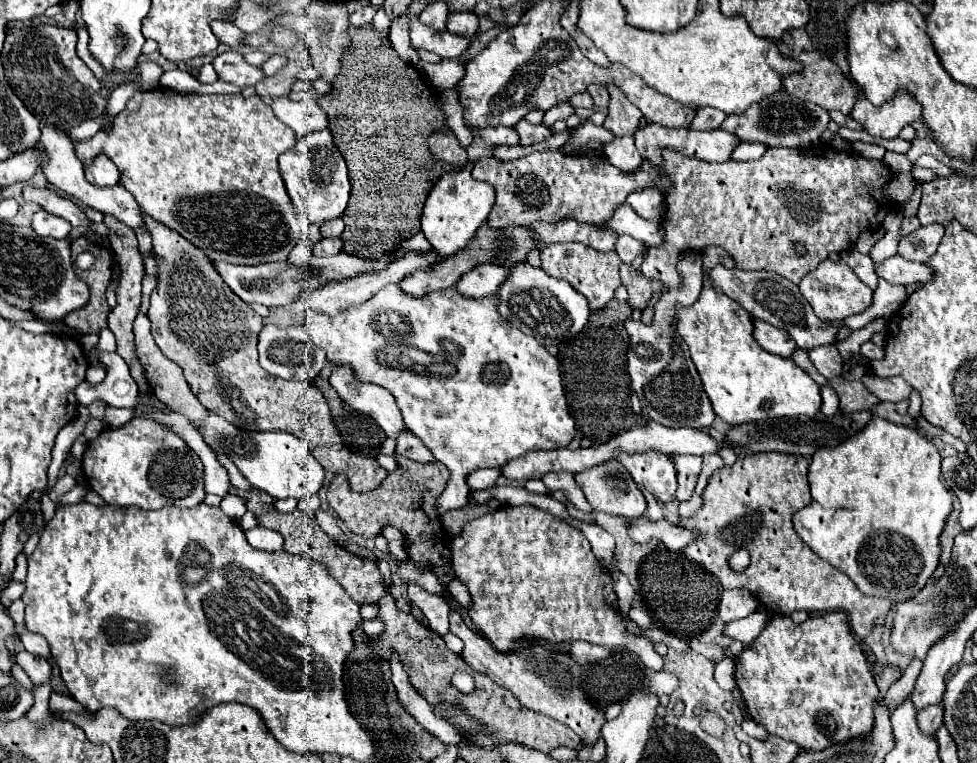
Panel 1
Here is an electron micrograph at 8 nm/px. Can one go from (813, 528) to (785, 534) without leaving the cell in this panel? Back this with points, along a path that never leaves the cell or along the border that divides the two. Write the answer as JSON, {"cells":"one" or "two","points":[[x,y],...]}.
{"cells":"two","points":[[810,489],[812,501],[806,507],[795,511],[795,514],[792,516],[792,522],[797,535],[811,548],[811,551],[831,564]]}

